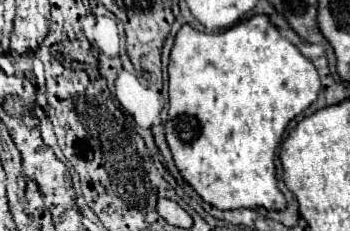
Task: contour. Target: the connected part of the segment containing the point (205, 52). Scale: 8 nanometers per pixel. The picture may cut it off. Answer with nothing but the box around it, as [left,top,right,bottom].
[165,16,321,210]

